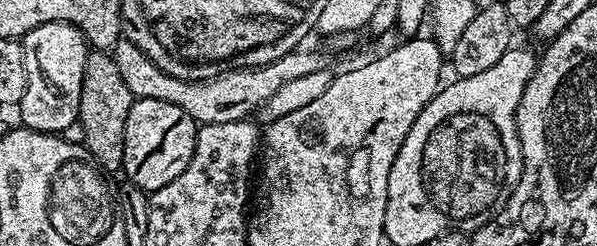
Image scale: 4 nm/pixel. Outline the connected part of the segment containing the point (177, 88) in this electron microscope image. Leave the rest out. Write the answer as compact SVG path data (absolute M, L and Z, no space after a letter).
M122 37L114 45L111 52L115 65L119 69L123 81L127 81L127 89L131 89L134 100L154 99L168 101L171 105L179 105L183 113L187 113L199 125L206 123L226 123L249 119L265 102L275 97L275 92L282 85L296 81L299 77L307 77L311 73L326 70L325 55L321 51L308 51L308 46L302 45L297 50L279 57L279 61L271 61L262 67L237 67L220 71L210 79L187 81L179 77L171 77L171 73L163 73L139 45L131 45L131 41Z

